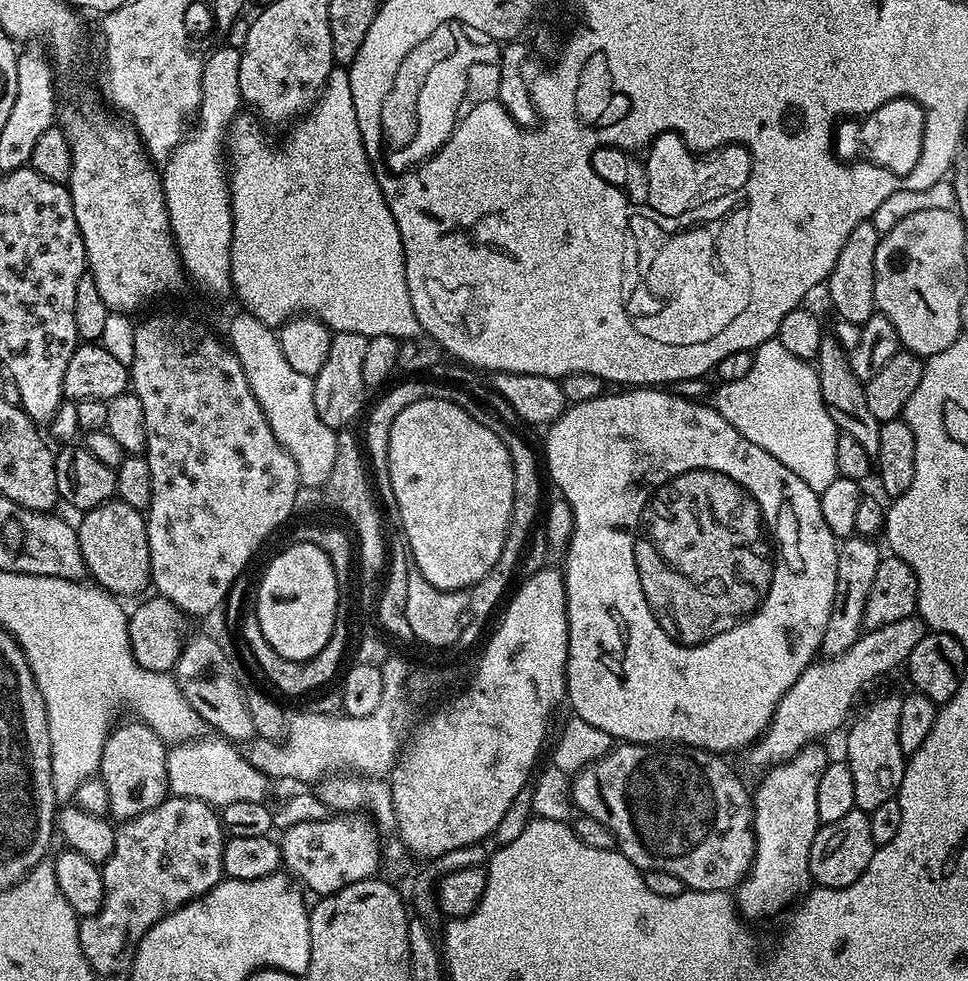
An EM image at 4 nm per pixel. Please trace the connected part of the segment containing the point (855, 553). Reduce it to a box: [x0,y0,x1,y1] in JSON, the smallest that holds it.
[820,534,882,658]

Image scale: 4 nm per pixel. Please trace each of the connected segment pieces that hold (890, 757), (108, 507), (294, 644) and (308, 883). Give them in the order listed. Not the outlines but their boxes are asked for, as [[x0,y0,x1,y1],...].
[[846,696,906,812],[75,498,152,597],[254,543,342,660],[278,814,382,897]]

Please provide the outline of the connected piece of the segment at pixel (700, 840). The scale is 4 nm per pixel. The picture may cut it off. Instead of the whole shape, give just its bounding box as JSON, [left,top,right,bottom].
[571,743,756,892]

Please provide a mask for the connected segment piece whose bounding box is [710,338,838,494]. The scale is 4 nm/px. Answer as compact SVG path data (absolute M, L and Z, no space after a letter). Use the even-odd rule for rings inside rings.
M773 338L762 342L762 346L752 352L752 365L746 378L720 384L717 389L710 397L712 407L722 414L722 418L726 418L726 422L730 422L730 426L734 426L734 430L738 430L738 434L742 434L742 438L750 438L750 442L754 442L754 446L762 446L766 454L774 454L786 470L794 470L794 474L798 474L798 478L802 478L802 482L806 482L806 486L817 494L836 480L838 462L834 459L834 446L838 429L822 402L818 374L809 361L794 358L794 354L790 354L780 340Z

